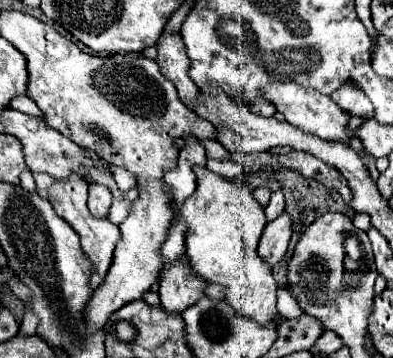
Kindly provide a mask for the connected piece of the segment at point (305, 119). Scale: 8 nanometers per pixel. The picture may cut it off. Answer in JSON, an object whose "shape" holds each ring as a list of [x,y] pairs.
{"shape":[[[275,81],[269,83],[265,87],[261,87],[263,97],[275,105],[275,109],[279,113],[285,115],[287,123],[293,123],[295,127],[299,127],[305,133],[313,133],[321,139],[329,139],[329,141],[349,141],[349,131],[347,131],[347,121],[349,115],[345,111],[339,109],[339,105],[335,105],[327,95],[321,95],[317,89],[311,87],[301,87],[295,81]]]}

